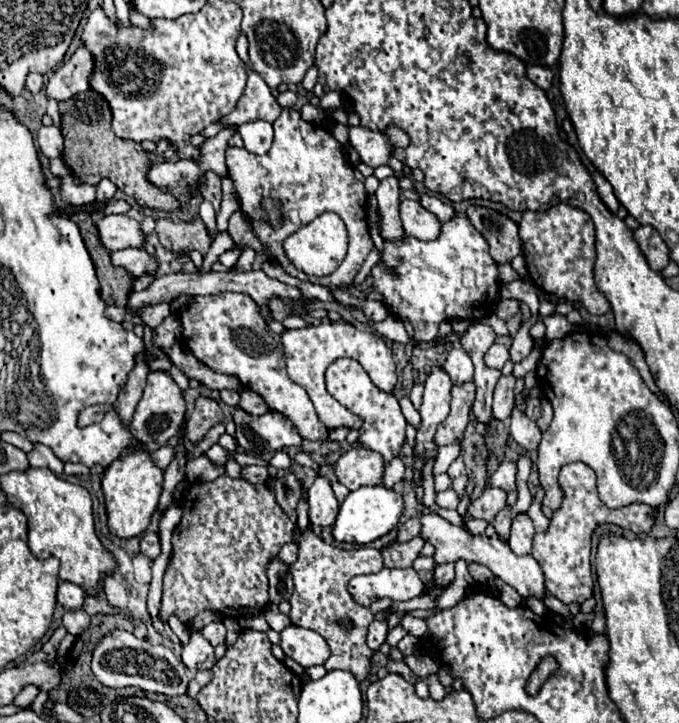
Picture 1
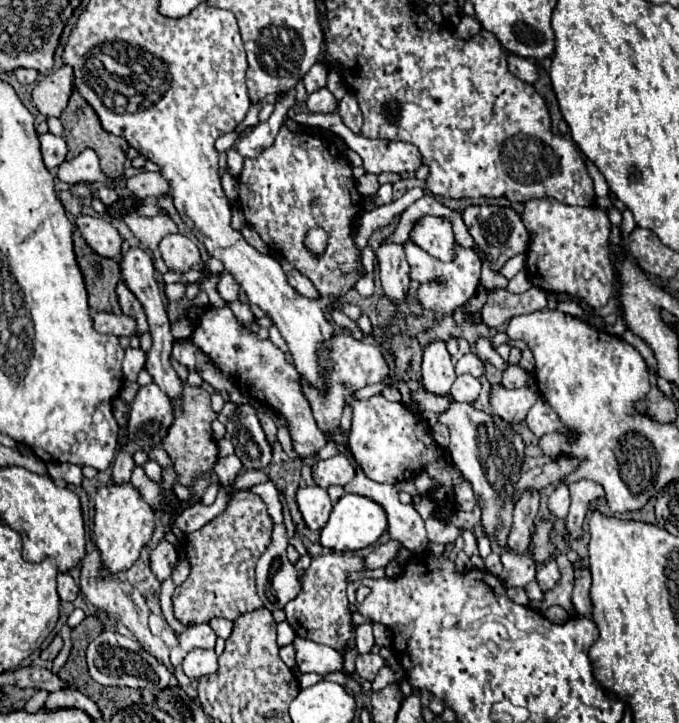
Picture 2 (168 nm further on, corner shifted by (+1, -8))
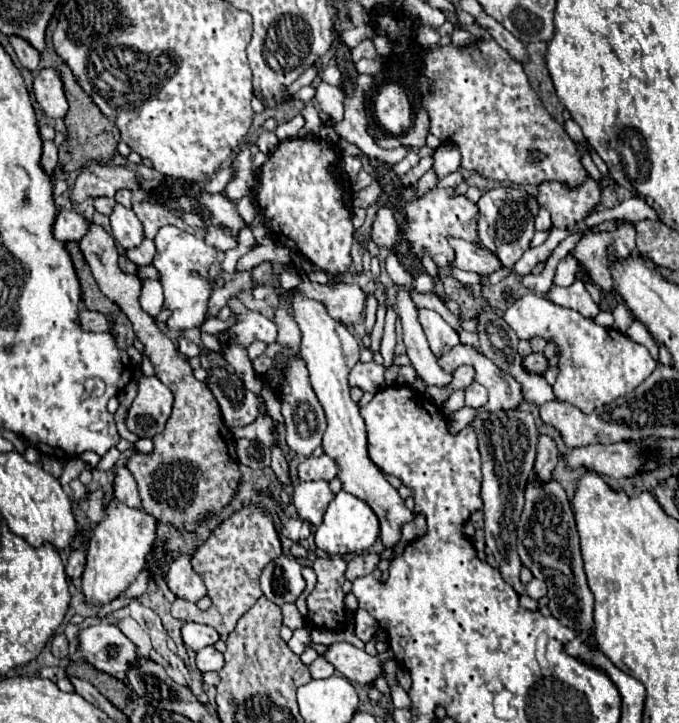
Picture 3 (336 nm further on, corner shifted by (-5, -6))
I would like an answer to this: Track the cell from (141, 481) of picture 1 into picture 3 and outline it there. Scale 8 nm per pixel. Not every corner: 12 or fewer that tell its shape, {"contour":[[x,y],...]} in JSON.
{"contour":[[112,500],[88,542],[82,594],[118,598],[144,570],[156,520]]}

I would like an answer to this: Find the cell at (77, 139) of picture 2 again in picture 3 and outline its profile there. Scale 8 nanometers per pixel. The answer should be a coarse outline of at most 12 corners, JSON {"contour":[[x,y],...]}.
{"contour":[[58,68],[70,104],[60,162],[66,172],[116,154],[120,132]]}

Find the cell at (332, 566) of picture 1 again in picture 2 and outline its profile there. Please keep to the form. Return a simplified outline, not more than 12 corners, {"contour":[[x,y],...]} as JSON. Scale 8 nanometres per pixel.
{"contour":[[322,554],[284,608],[296,636],[354,644],[348,574],[358,556]]}

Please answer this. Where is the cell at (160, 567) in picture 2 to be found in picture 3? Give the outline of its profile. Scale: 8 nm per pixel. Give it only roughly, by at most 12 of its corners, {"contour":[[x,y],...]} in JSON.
{"contour":[[188,554],[172,560],[166,584],[178,598],[198,602],[206,596],[202,578]]}

